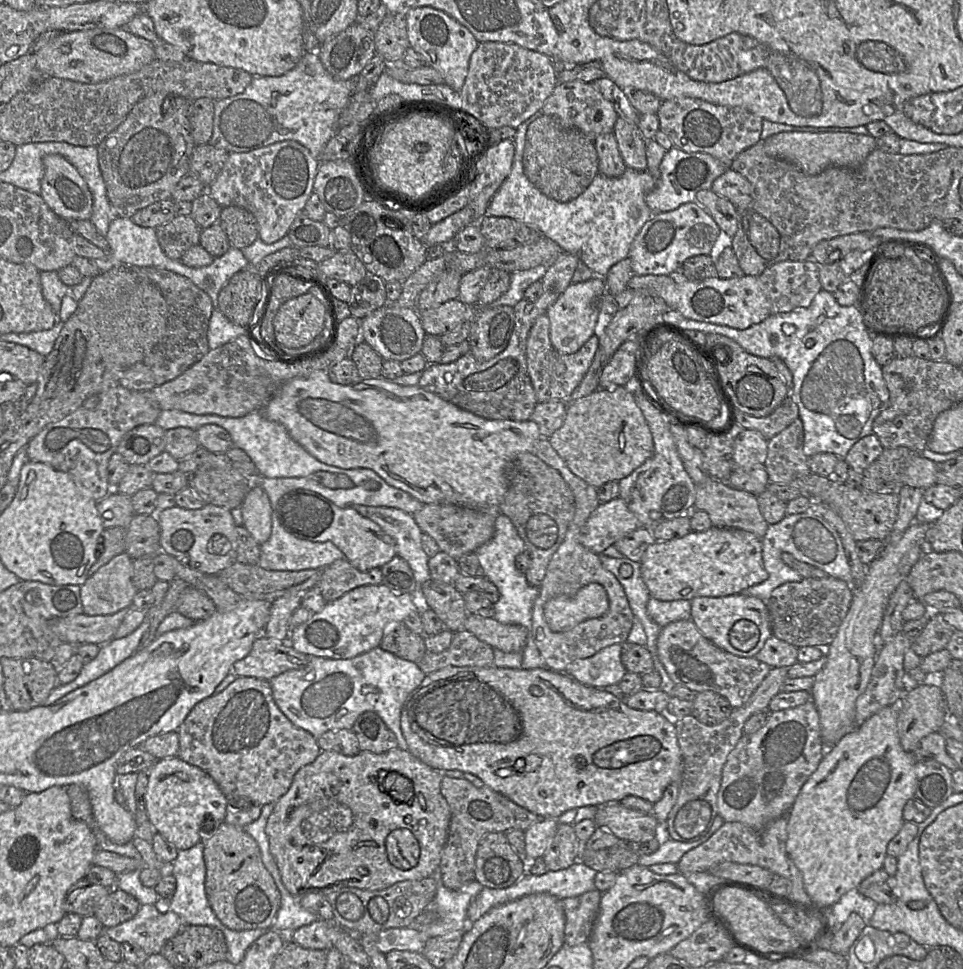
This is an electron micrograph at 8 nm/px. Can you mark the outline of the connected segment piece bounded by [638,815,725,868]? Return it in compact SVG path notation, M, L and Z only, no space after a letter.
M718 815L714 819L709 831L697 840L686 843L669 839L662 843L656 852L649 855L640 855L638 865L648 868L654 864L677 864L685 853L704 843L714 832L722 827L724 823L723 818Z

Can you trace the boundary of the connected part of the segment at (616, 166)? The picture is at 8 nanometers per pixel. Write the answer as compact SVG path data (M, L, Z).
M614 133L601 134L594 138L594 143L598 155L599 174L611 178L622 176L627 167L620 154Z

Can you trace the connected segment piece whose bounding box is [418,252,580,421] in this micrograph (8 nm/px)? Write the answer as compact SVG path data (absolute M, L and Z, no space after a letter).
M562 252L547 268L542 278L542 295L535 301L523 298L514 307L514 329L506 348L488 361L478 361L468 351L454 362L428 364L422 371L418 386L436 394L457 407L489 420L526 421L538 403L526 362L526 343L535 320L545 315L548 308L572 283L572 277L580 262L575 254Z

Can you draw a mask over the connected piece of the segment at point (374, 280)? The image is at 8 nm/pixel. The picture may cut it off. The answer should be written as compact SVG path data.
M367 273L357 284L351 286L347 301L350 314L363 319L374 310L387 304L385 281L372 273Z

